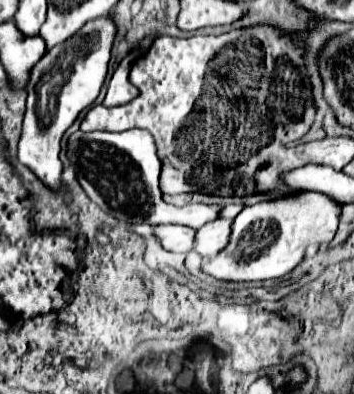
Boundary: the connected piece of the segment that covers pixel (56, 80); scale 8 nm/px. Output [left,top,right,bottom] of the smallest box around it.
[19,16,117,190]

